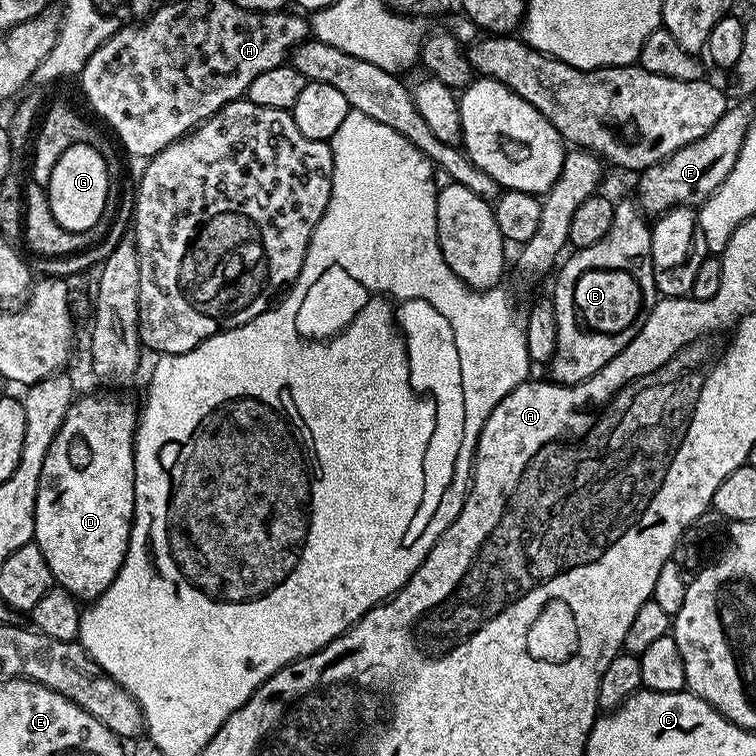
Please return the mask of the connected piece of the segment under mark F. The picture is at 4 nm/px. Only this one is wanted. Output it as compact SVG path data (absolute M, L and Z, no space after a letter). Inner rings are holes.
M729 107L722 118L702 138L678 149L667 160L641 171L636 202L647 217L658 218L674 207L695 207L709 199L734 168L752 117L742 108Z

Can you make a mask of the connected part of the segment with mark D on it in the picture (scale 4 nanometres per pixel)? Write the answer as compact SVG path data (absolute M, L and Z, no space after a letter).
M84 396L77 399L70 406L54 442L50 442L50 450L46 454L46 462L42 462L42 478L36 499L36 513L34 514L35 544L46 557L46 566L50 566L52 579L59 587L71 592L80 602L91 602L105 592L114 582L118 570L124 565L124 555L128 549L128 539L132 533L132 517L136 515L136 495L134 494L134 454L136 453L136 425L138 423L137 409L115 400L112 396Z

